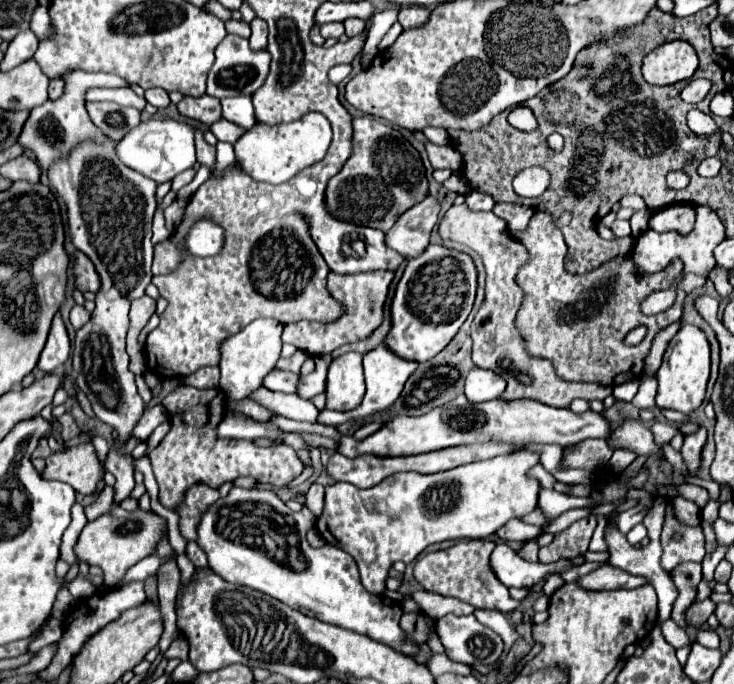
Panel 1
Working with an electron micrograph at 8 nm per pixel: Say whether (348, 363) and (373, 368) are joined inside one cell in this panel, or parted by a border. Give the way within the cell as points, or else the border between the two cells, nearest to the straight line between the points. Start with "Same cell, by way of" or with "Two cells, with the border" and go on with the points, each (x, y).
Two cells, with the border (325, 409), (337, 411), (350, 411), (358, 408), (358, 406), (363, 402), (363, 397), (365, 396), (366, 391), (365, 376), (363, 373), (363, 355)

